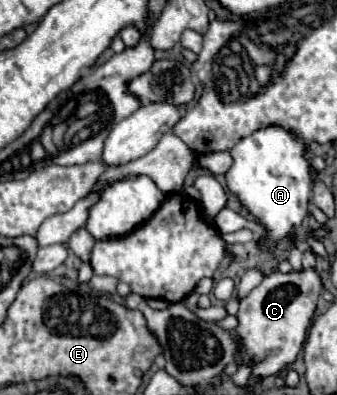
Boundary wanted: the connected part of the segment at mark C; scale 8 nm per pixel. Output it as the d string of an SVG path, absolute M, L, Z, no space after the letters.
M303 269L301 273L293 271L287 275L273 271L265 275L263 281L239 303L233 335L239 343L237 359L243 365L251 365L251 375L279 375L297 359L315 313L319 293L321 281L315 269Z

